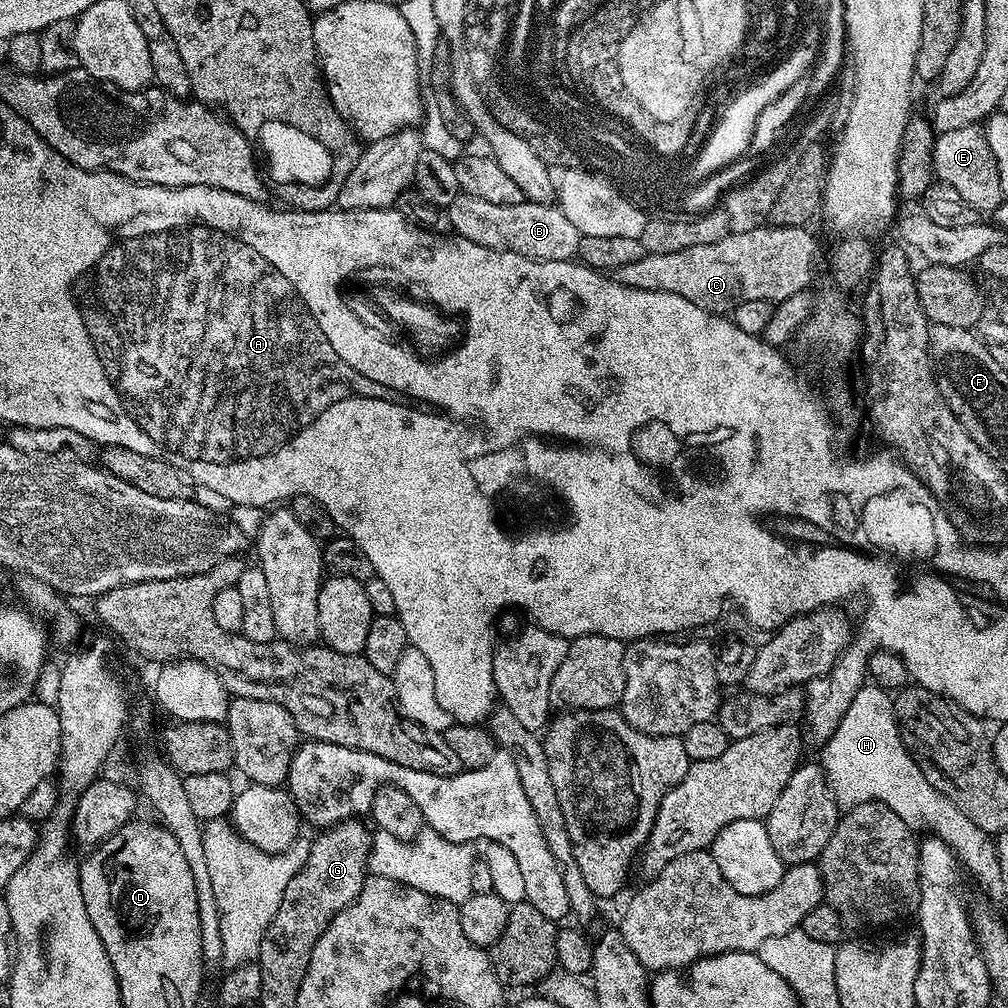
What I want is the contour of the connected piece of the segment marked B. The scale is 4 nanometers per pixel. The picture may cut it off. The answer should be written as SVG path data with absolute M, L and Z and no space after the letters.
M461 194L450 202L446 211L448 227L455 235L490 250L522 254L531 260L570 260L576 256L580 245L578 226L552 202L536 204L533 200L525 200L522 204L499 204Z

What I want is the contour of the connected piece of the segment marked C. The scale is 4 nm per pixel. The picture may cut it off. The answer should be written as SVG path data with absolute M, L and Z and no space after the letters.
M772 224L763 228L730 233L722 242L710 242L710 246L690 246L690 250L678 250L674 254L647 253L638 262L616 269L614 278L619 284L625 284L638 290L662 290L666 294L678 294L694 302L710 314L728 314L742 302L757 298L766 298L773 306L792 294L807 289L816 276L816 255L820 248L807 227L778 226Z

